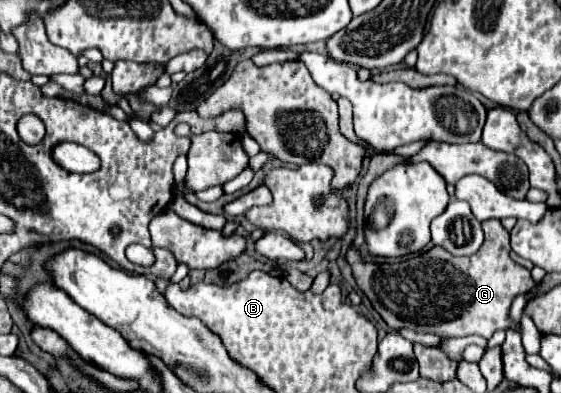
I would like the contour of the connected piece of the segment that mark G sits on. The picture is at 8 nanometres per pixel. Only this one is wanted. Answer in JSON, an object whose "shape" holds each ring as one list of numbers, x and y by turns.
{"shape":[[497,219,483,221,485,241,475,255,469,257,453,257,441,247,433,247,425,253,413,253,409,257,387,261,387,263,361,263,359,251,353,247,347,251,347,263,353,267,353,277,359,289,367,295,373,309,383,317,383,321,391,329,413,329,417,333,435,333,441,337,467,337,467,335,481,335,489,339,495,331,513,329,521,333,521,325,509,317,511,303,517,295,529,293,537,283,531,279,531,271,521,267,509,257,509,231]]}

